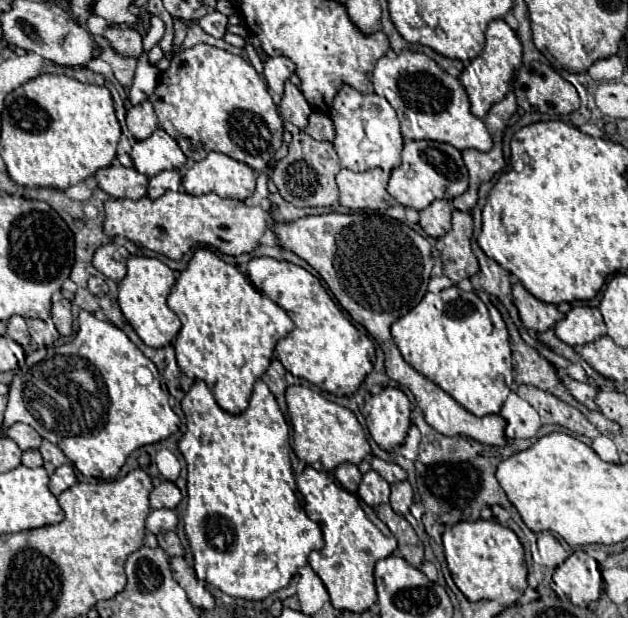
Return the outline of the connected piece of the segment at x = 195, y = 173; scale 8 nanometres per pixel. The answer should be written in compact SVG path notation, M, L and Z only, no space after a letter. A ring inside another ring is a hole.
M211 152L207 158L195 162L183 174L183 188L191 196L217 194L221 198L245 200L255 190L257 172L225 154Z

